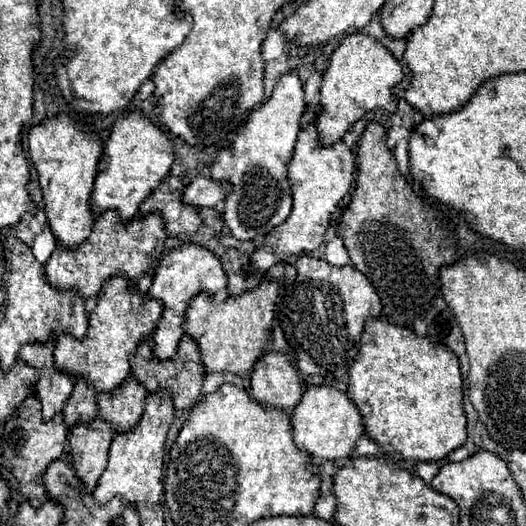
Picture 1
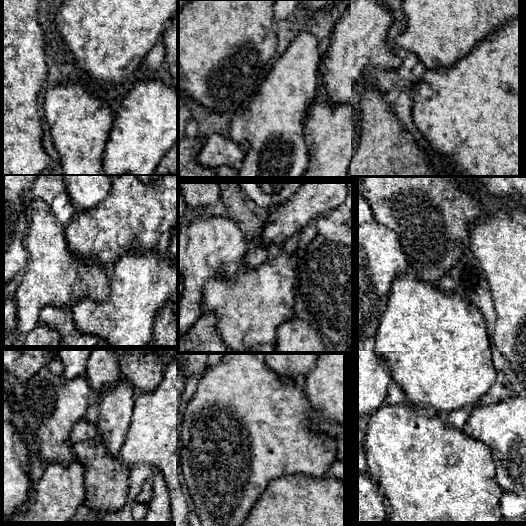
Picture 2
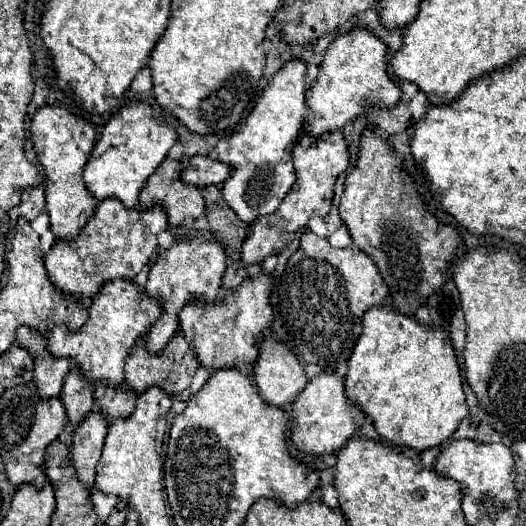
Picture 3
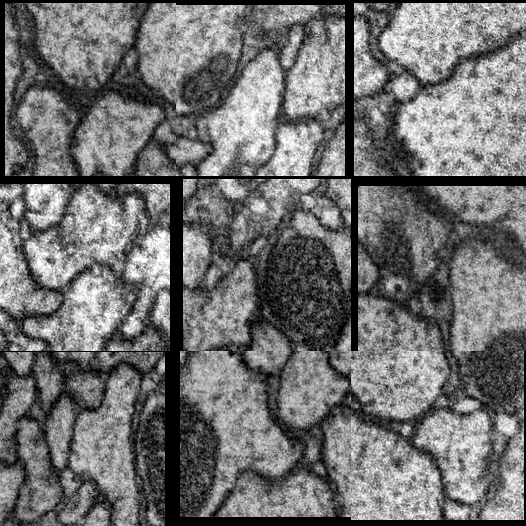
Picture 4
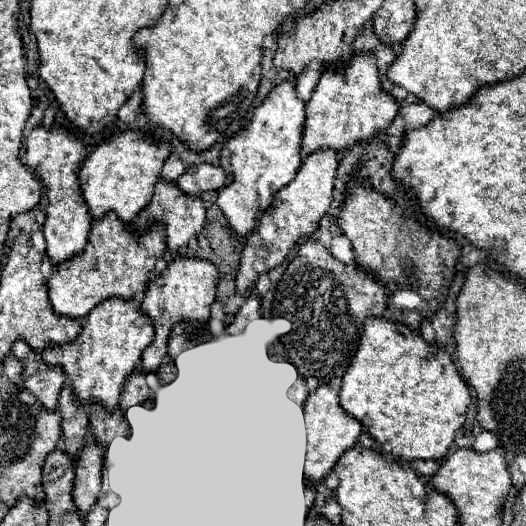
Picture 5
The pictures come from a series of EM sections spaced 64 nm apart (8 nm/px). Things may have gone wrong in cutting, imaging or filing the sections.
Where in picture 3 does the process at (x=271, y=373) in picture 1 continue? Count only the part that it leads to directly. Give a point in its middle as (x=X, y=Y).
(x=277, y=370)

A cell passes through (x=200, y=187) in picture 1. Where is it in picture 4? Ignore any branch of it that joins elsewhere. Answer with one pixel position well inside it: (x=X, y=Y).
(x=180, y=150)

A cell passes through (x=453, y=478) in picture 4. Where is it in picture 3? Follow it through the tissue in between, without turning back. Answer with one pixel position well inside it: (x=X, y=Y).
(x=487, y=472)

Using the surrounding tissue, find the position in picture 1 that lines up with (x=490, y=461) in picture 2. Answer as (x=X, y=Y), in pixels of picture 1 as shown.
(x=458, y=521)

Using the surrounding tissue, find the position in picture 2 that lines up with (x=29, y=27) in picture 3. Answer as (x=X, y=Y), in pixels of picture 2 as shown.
(x=37, y=16)

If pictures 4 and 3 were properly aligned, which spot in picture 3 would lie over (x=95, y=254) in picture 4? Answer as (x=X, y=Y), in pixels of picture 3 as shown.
(x=117, y=276)

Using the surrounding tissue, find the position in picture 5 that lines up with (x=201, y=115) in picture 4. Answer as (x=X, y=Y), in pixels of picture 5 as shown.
(x=222, y=140)

